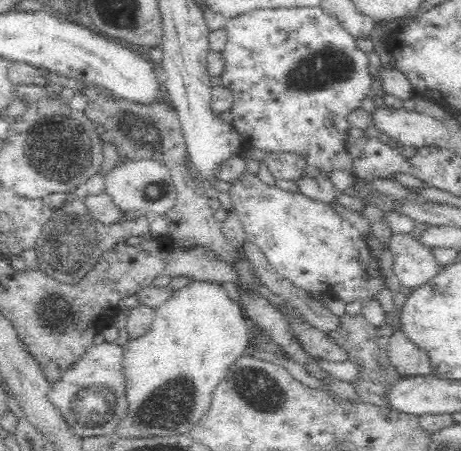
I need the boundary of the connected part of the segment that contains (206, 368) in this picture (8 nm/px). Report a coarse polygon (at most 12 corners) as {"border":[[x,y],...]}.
{"border":[[191,281],[128,339],[114,435],[189,434],[249,334]]}

